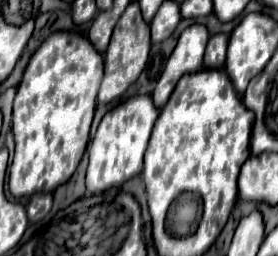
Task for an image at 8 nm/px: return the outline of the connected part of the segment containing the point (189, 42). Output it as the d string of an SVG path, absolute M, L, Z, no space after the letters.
M193 24L185 28L177 40L175 50L171 52L163 74L157 80L157 86L153 90L153 102L157 108L165 106L169 100L177 80L183 74L191 74L203 68L203 54L209 40L209 30L203 24Z

